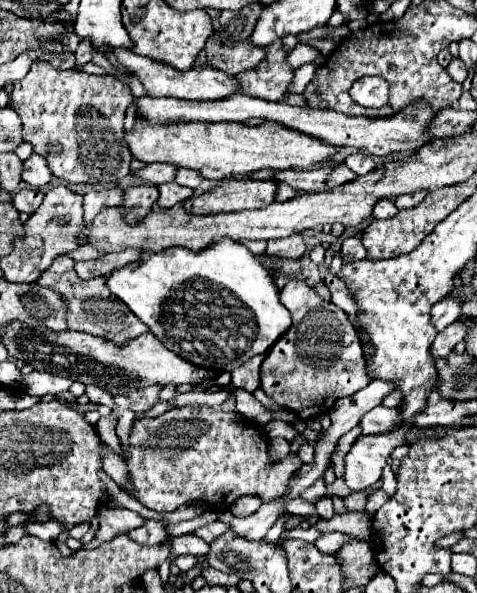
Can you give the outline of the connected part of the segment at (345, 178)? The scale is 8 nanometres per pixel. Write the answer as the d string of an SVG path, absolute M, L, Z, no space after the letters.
M338 164L338 166L332 168L332 172L328 174L326 184L328 184L330 188L334 188L334 186L346 184L346 182L350 182L350 180L354 180L354 178L356 178L356 176L354 176L354 172L350 172L350 168L346 168L344 164Z

